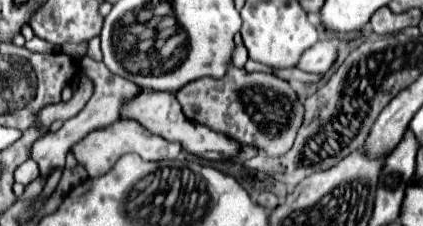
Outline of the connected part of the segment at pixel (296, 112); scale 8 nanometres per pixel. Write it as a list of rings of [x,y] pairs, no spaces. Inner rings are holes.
[[[231,67],[227,77],[203,77],[187,83],[175,93],[187,119],[203,123],[219,133],[237,139],[241,145],[255,145],[267,155],[277,157],[291,149],[297,129],[303,121],[303,105],[299,103],[291,85],[271,73],[247,73],[245,69]]]

